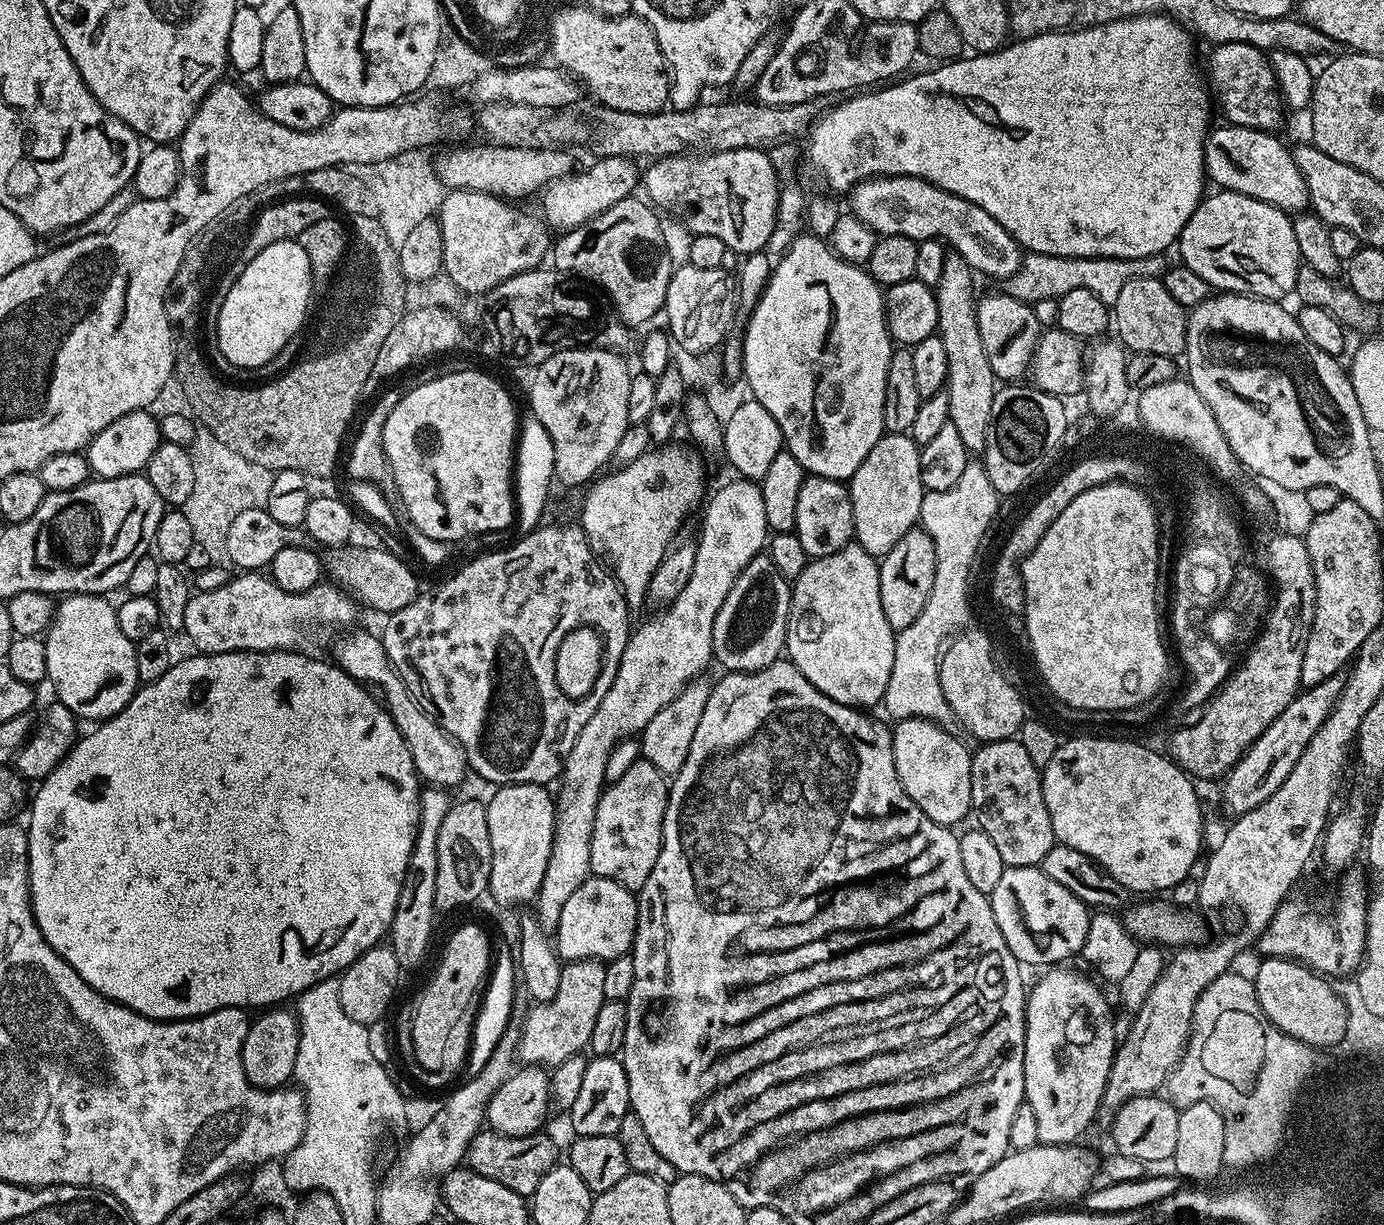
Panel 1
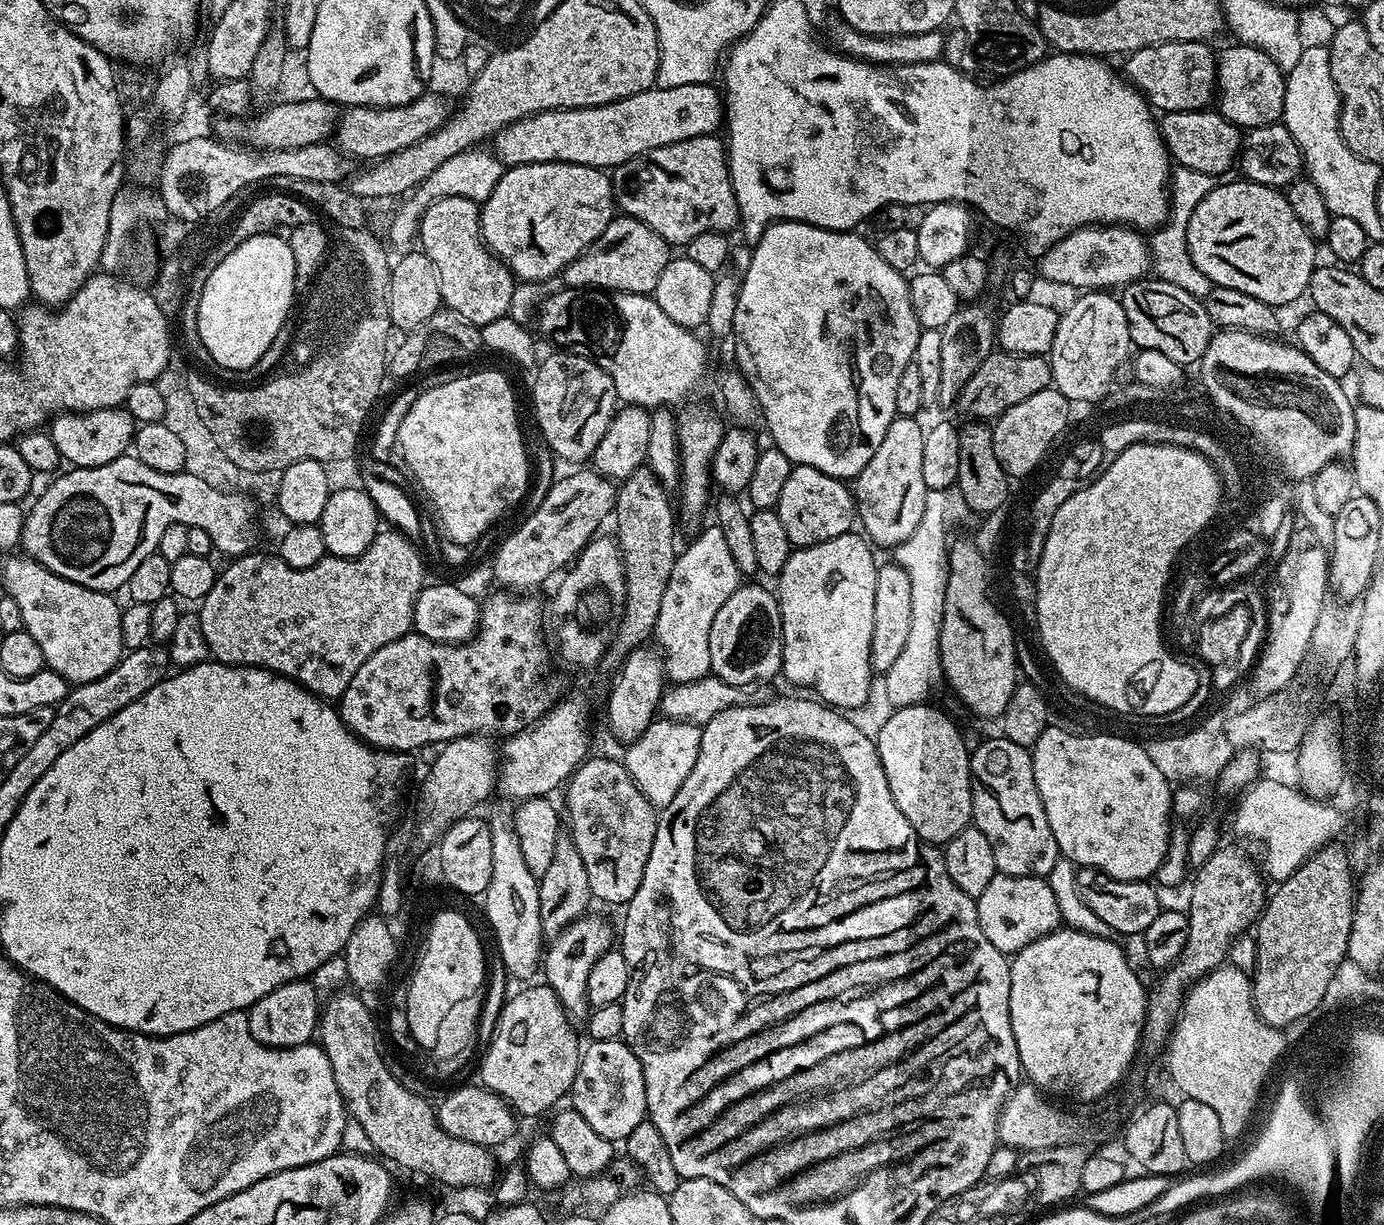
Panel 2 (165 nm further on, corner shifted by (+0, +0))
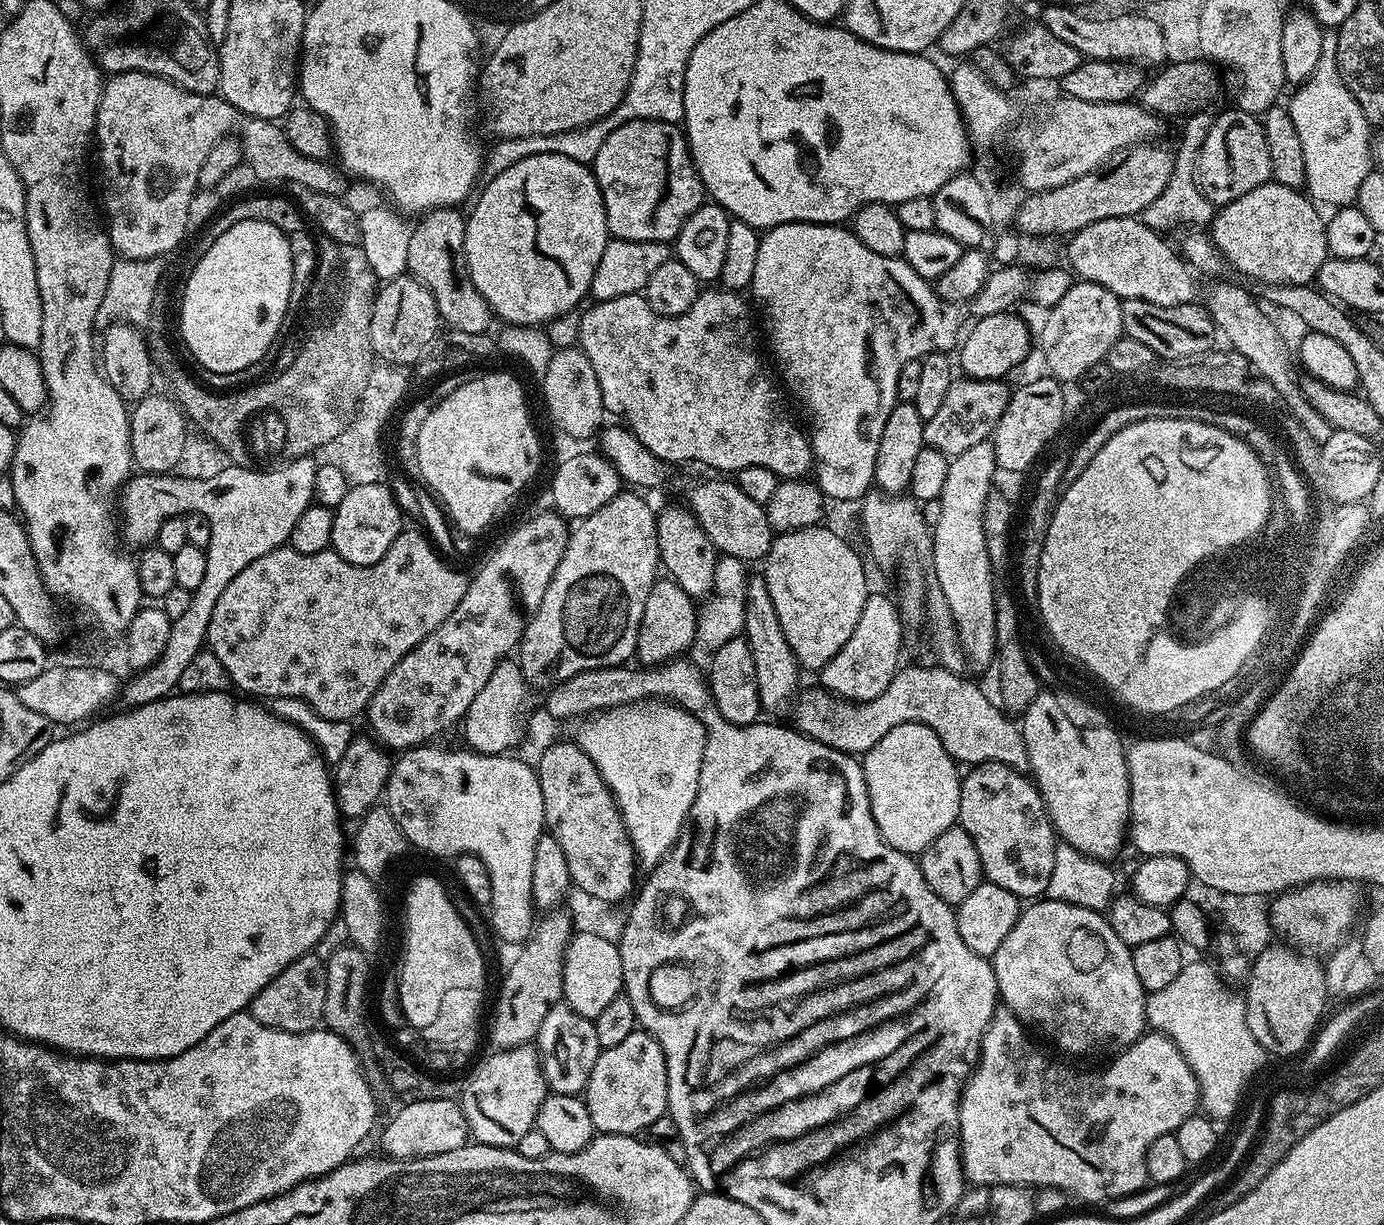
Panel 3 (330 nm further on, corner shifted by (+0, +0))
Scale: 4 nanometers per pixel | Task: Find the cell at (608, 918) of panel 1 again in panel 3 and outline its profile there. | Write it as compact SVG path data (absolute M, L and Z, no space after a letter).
M556 1004L542 1018L542 1026L538 1026L534 1047L540 1053L540 1069L544 1071L544 1081L552 1092L561 1092L567 1096L583 1093L588 1085L590 1070L594 1070L594 1062L598 1062L601 1054L598 1042L598 1030L593 1021L575 1012L569 1004Z

